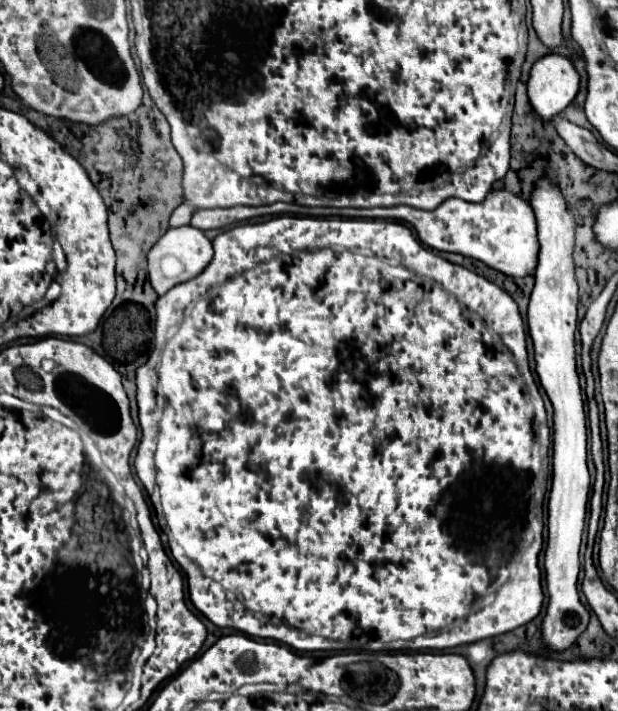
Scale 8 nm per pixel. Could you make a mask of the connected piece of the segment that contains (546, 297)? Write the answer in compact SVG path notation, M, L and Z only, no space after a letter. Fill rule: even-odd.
M541 179L531 191L531 207L537 217L539 231L539 265L535 271L535 287L529 301L529 335L535 347L537 375L553 403L553 485L549 493L549 539L545 549L545 579L549 591L547 615L541 625L543 641L549 649L561 651L575 643L589 623L589 611L579 601L579 545L585 525L589 499L589 469L587 469L587 417L581 395L577 361L575 361L575 331L577 331L577 279L573 267L573 231L575 219L569 215L569 203L561 199L557 183Z

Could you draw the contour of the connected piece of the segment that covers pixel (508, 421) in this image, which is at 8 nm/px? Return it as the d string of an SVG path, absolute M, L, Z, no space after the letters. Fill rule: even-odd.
M279 215L263 223L240 223L219 233L213 239L213 249L215 257L203 273L173 287L165 297L157 299L154 349L150 351L149 361L137 369L137 403L143 437L135 457L135 471L151 497L160 530L167 536L173 559L187 573L189 595L195 609L217 627L237 629L249 637L281 641L293 650L305 653L391 651L391 647L392 651L445 649L495 637L535 619L545 599L541 571L537 567L539 551L543 547L543 527L537 527L535 541L523 552L517 571L509 574L509 579L499 587L495 601L489 605L481 601L491 583L491 551L509 551L509 545L513 547L511 541L515 541L515 545L523 541L525 529L537 515L541 471L545 473L545 467L546 471L549 468L547 453L551 447L551 429L547 425L543 399L527 365L523 319L513 297L485 277L435 255L415 239L411 229L399 221L388 219ZM155 373L157 407L153 407ZM471 513L477 515L477 526L472 532L469 527Z

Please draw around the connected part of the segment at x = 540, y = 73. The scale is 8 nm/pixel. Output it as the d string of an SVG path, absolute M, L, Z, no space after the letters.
M547 53L531 67L527 93L541 119L563 111L579 91L579 73L571 57Z

